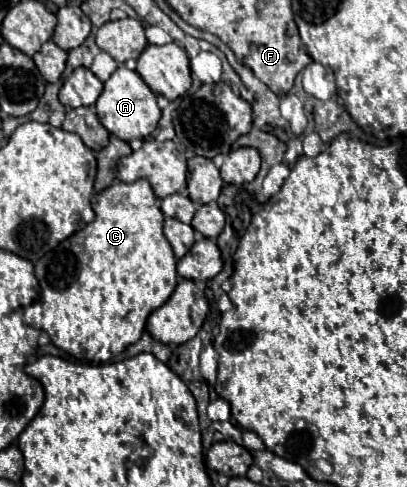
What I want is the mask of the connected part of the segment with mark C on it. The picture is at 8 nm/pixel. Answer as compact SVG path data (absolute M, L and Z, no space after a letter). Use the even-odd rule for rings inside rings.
M141 178L131 184L117 180L107 190L95 194L91 206L95 210L95 220L35 262L35 276L41 291L33 304L23 308L23 324L39 330L40 335L49 334L57 348L75 358L107 362L135 344L145 330L149 314L167 302L177 286L177 260L171 244L163 236L163 212L147 180Z

